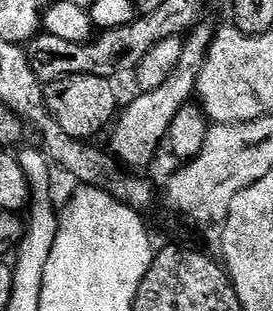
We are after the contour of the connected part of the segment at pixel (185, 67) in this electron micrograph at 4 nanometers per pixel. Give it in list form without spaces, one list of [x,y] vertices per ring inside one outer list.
[[[208,24],[194,27],[184,38],[182,60],[178,60],[178,68],[175,72],[162,85],[154,88],[154,92],[137,93],[136,99],[125,110],[123,107],[119,111],[110,130],[110,135],[112,134],[110,154],[117,163],[123,164],[133,171],[144,172],[144,169],[155,160],[156,149],[159,146],[161,149],[162,143],[167,139],[168,129],[174,120],[174,116],[178,116],[182,107],[193,101],[196,91],[196,78],[200,74],[202,64],[208,55],[213,33],[213,27],[208,27]]]

